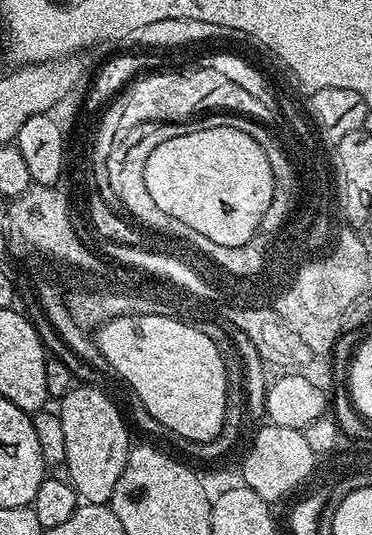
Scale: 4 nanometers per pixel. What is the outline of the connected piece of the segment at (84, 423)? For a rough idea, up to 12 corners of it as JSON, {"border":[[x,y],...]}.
{"border":[[72,386],[58,404],[80,501],[107,504],[133,447],[118,406]]}

